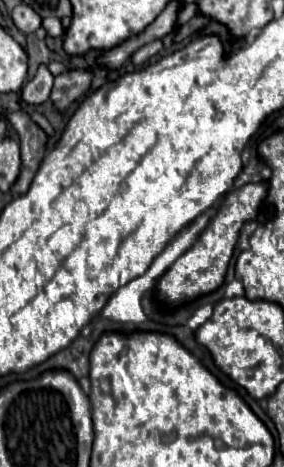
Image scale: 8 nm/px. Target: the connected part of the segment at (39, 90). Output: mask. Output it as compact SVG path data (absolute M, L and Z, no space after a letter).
M39 66L35 78L31 78L25 86L23 86L23 100L27 104L41 104L45 100L49 100L53 88L53 76L47 70L47 66Z

